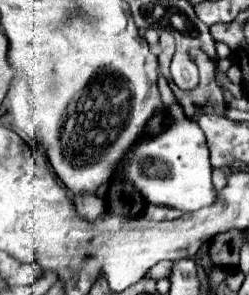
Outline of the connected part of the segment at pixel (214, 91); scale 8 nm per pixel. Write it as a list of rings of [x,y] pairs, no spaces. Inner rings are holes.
[[[193,50],[191,60],[197,64],[199,74],[201,74],[201,82],[199,82],[199,86],[195,90],[183,92],[173,84],[173,80],[169,80],[169,86],[173,88],[173,94],[179,100],[179,104],[183,106],[187,118],[195,118],[201,112],[215,114],[215,116],[225,116],[227,104],[225,104],[221,88],[215,82],[213,62],[205,54],[201,54],[199,50]]]

